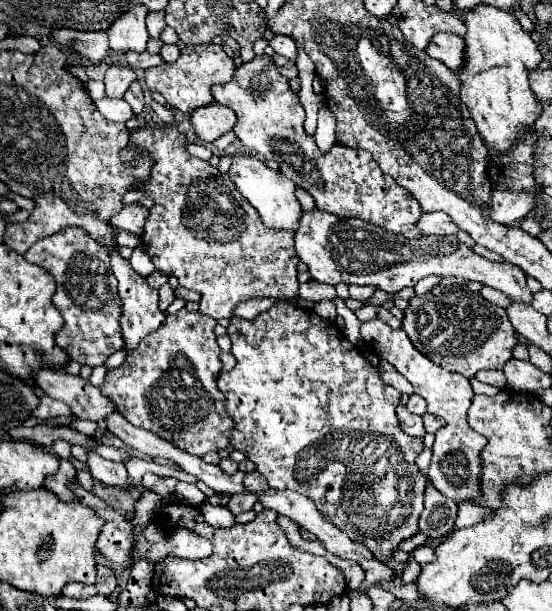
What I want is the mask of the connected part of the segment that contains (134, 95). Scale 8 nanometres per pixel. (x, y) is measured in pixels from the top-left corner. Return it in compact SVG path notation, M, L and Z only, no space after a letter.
M133 81L133 85L127 89L127 93L123 95L123 99L131 105L133 109L133 115L139 115L143 111L143 91L141 91L141 85L139 81Z

